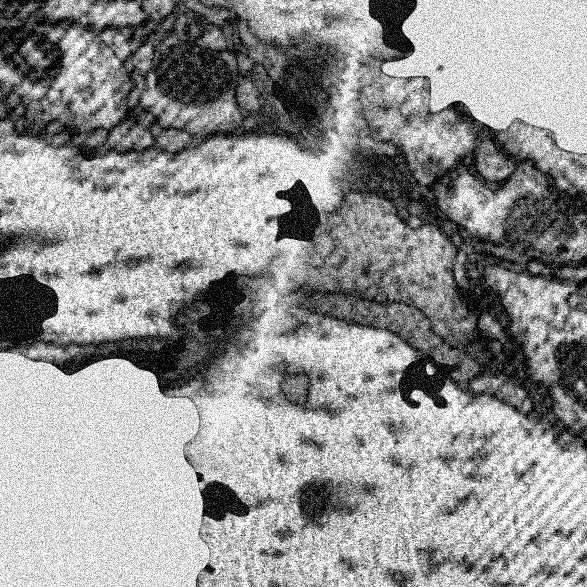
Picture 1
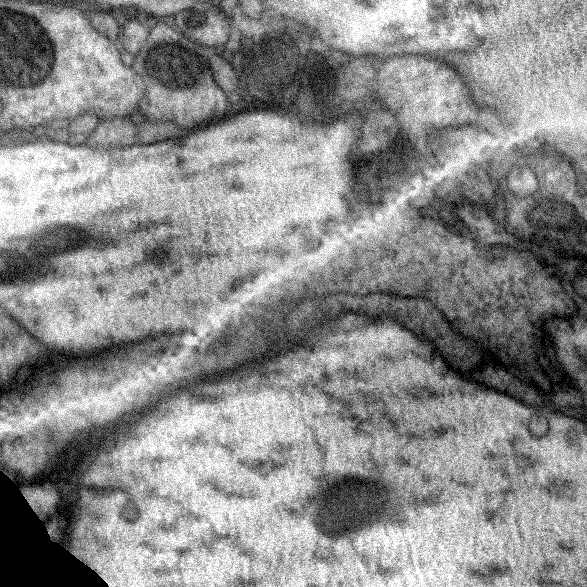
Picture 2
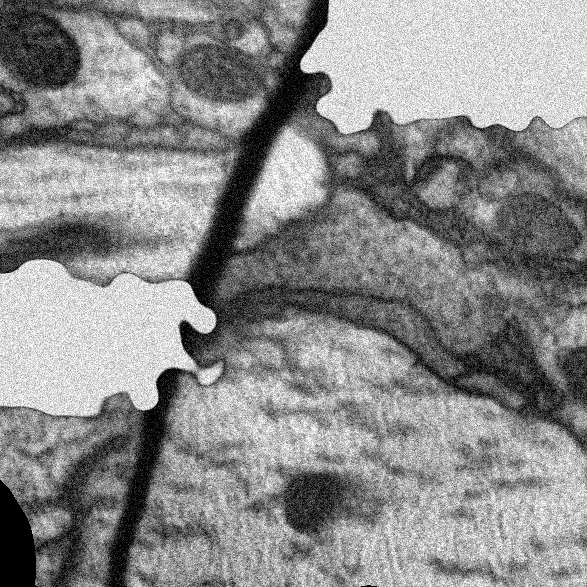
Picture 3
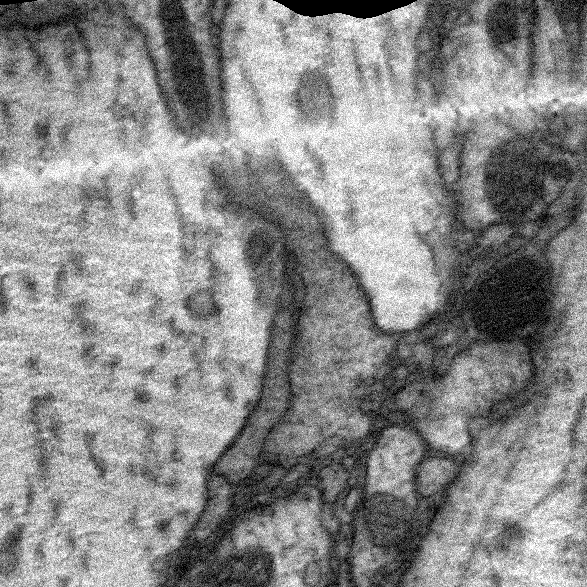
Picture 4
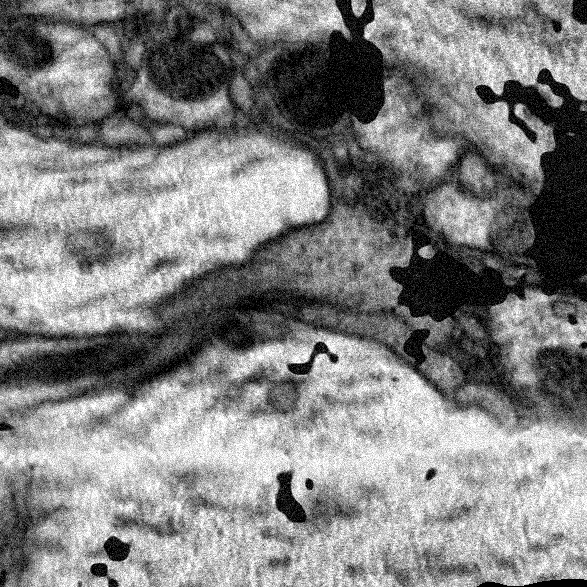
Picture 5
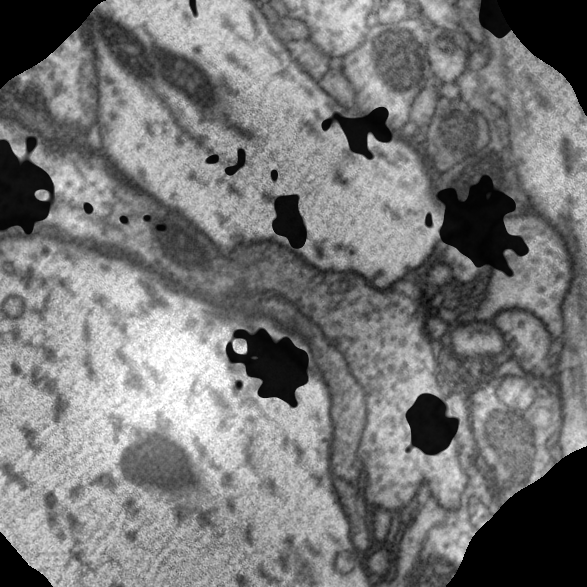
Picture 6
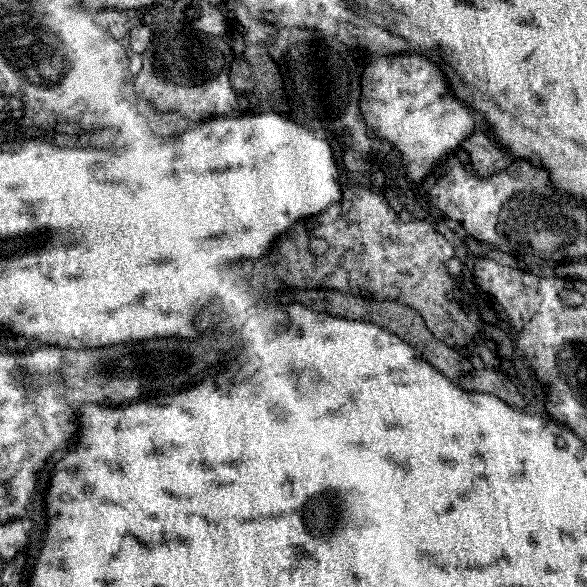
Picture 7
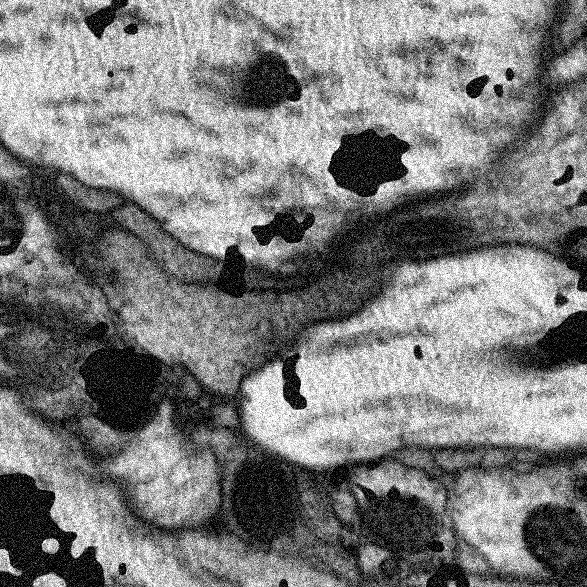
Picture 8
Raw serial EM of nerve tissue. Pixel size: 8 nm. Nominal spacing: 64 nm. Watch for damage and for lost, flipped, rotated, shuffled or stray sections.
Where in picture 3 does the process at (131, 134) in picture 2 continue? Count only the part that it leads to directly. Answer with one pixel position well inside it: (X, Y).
(166, 136)

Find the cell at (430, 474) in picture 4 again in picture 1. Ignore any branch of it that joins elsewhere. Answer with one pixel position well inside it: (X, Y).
(493, 166)

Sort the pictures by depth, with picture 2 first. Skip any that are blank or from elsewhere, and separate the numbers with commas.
2, 6, 3, 8, 7, 1, 5, 4

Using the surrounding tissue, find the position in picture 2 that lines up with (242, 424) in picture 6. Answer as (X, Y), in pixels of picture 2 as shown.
(367, 413)

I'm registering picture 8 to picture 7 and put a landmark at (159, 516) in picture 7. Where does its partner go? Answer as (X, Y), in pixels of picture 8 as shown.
(432, 80)

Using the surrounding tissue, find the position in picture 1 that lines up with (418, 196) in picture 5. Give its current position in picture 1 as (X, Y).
(432, 189)

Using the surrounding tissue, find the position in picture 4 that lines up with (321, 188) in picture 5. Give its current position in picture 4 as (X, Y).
(411, 322)

